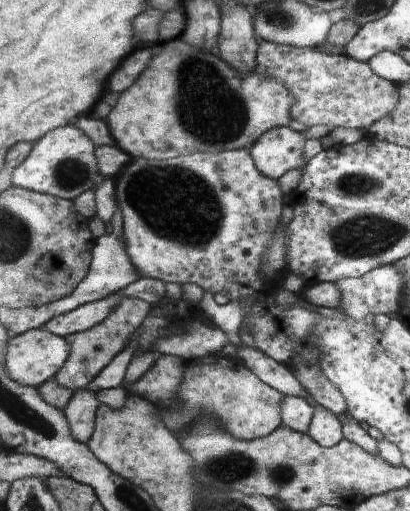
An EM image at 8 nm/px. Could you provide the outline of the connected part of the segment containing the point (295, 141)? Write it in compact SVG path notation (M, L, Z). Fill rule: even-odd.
M273 127L251 145L251 154L261 172L271 178L279 178L285 172L299 168L303 160L305 134L289 127Z

